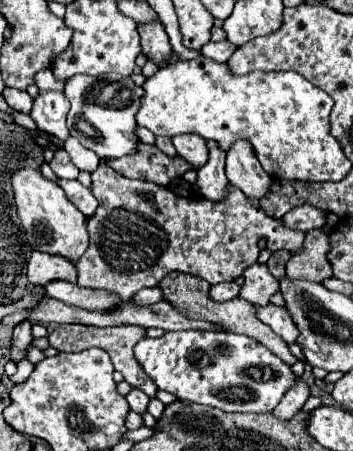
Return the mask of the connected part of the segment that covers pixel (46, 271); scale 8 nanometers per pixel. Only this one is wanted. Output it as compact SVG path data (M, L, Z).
M33 251L27 265L27 277L35 285L45 285L53 279L77 283L77 269L75 263L63 259L61 255L47 255L43 251Z

